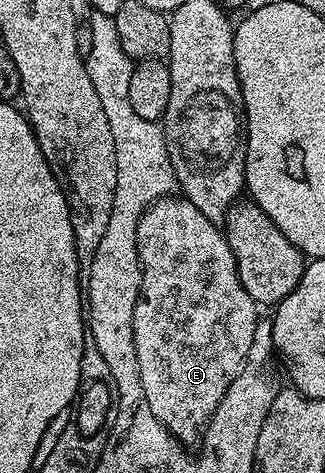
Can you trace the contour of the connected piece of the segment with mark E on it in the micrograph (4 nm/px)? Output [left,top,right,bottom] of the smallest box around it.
[133,196,259,444]

